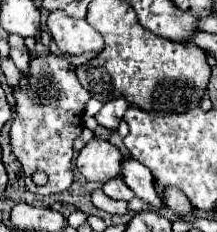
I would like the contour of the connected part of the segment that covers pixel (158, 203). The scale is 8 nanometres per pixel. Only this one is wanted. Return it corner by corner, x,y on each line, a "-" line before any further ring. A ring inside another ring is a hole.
129,157
121,161
121,177
139,199
147,201
155,209
163,207
163,201
157,197
151,171
145,165
141,165
137,159

